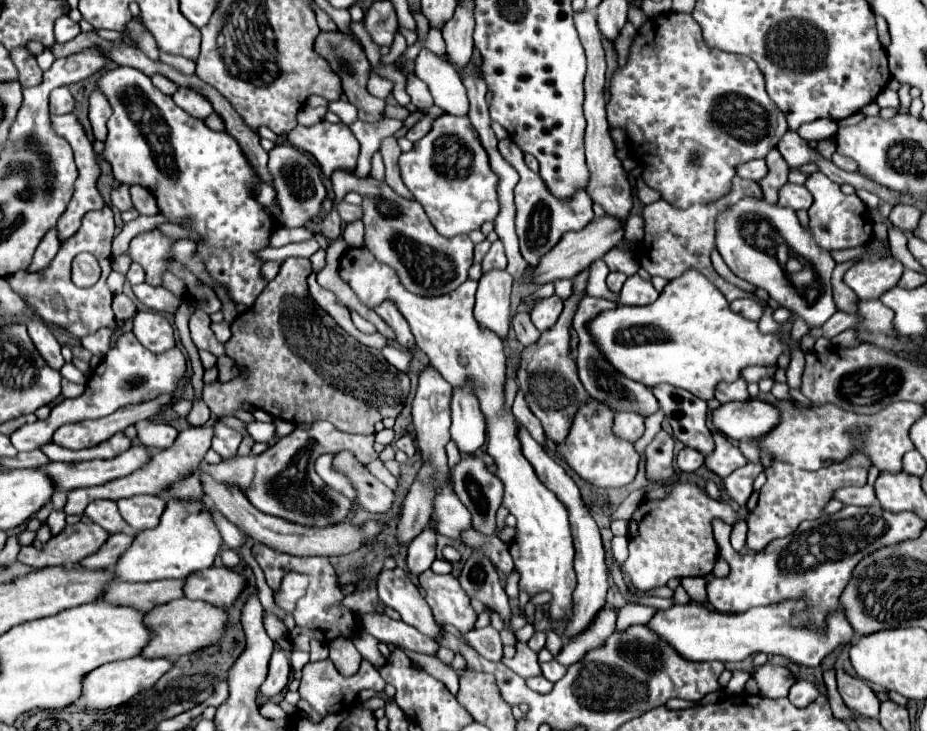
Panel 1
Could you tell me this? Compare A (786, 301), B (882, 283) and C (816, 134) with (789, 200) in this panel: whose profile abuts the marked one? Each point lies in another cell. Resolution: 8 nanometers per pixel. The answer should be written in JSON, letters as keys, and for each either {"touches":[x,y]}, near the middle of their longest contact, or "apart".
{"A":{"touches":[788,207]},"B":"apart","C":"apart"}

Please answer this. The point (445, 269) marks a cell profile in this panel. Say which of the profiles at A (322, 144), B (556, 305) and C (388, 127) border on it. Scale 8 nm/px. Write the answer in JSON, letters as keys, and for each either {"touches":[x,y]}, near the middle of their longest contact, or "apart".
{"A":{"touches":[341,169]},"B":"apart","C":{"touches":[360,174]}}

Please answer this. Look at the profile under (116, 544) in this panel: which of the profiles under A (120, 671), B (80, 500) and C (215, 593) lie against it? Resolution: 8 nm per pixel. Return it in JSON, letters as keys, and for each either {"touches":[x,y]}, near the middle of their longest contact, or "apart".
{"A":"apart","B":"apart","C":"apart"}

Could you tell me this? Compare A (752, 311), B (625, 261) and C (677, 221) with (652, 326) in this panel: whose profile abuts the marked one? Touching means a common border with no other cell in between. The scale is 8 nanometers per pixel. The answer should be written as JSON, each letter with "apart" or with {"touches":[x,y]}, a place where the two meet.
{"A":{"touches":[740,314]},"B":"apart","C":{"touches":[707,278]}}

